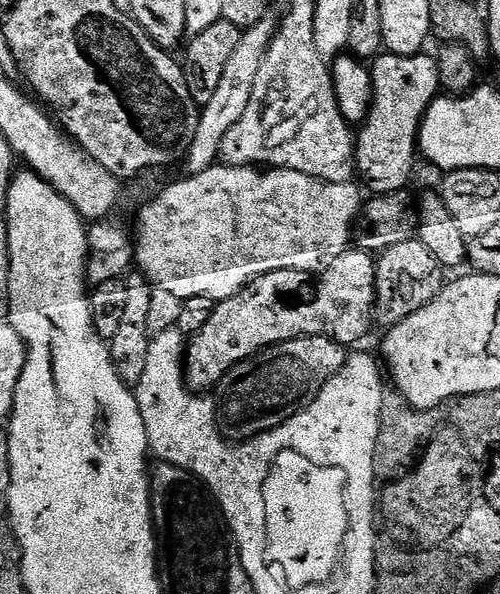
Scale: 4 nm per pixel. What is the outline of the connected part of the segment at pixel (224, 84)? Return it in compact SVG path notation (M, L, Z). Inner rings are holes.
M276 16L264 17L259 23L255 23L253 29L242 32L239 44L227 62L227 68L223 70L219 88L215 95L211 95L211 103L207 103L201 109L199 127L195 131L195 139L191 143L189 152L183 158L184 172L192 175L199 171L207 171L213 165L218 164L221 156L221 144L223 135L231 131L243 119L243 111L247 111L247 103L251 103L251 91L255 91L255 79L259 76L259 67L263 67L263 59L267 55L269 45L277 34L279 21Z

